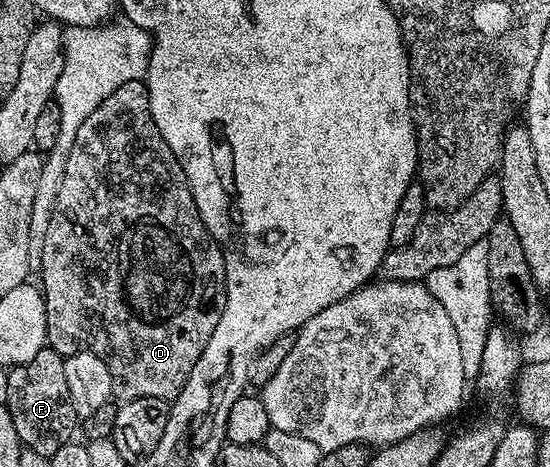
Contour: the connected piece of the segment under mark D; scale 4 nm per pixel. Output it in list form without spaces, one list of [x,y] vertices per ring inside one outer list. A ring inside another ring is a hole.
[[[143,79],[125,81],[125,85],[113,89],[113,93],[109,93],[109,97],[105,97],[105,101],[101,101],[97,109],[93,109],[93,113],[89,114],[77,130],[77,139],[69,152],[61,189],[58,190],[56,204],[53,205],[48,233],[45,235],[43,248],[40,249],[37,271],[43,274],[41,290],[45,301],[48,347],[64,357],[76,355],[78,351],[88,351],[101,357],[101,361],[105,361],[105,369],[109,369],[112,396],[125,403],[141,397],[174,401],[181,393],[181,389],[185,389],[185,381],[189,381],[189,373],[193,373],[197,357],[205,353],[205,345],[209,345],[209,337],[213,337],[213,329],[217,329],[217,321],[221,321],[221,313],[225,309],[227,296],[225,261],[223,250],[219,248],[219,244],[201,221],[199,210],[193,201],[193,193],[189,189],[187,178],[173,149],[165,145],[165,137],[161,137],[153,121],[149,93]]]

